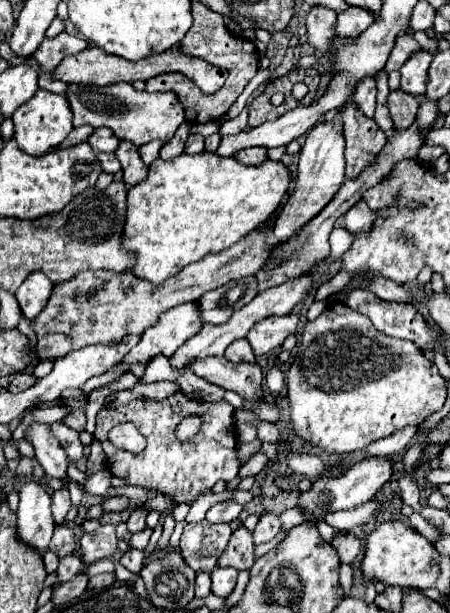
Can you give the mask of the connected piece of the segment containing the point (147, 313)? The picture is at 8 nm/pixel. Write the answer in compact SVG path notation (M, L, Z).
M250 232L234 246L218 254L208 254L204 260L186 266L176 276L164 280L162 286L154 286L148 280L140 280L128 272L112 278L110 274L102 276L98 278L96 288L82 288L84 294L80 294L80 282L78 286L74 286L72 280L68 280L66 284L54 284L46 308L34 320L30 320L30 328L34 332L40 332L36 342L38 358L56 360L58 356L64 356L70 350L78 350L82 346L112 344L114 340L122 340L126 334L142 334L146 328L156 324L158 316L168 308L198 300L198 296L226 284L228 280L256 274L260 268L272 268L274 262L270 262L270 254L278 246L280 240L272 232Z

